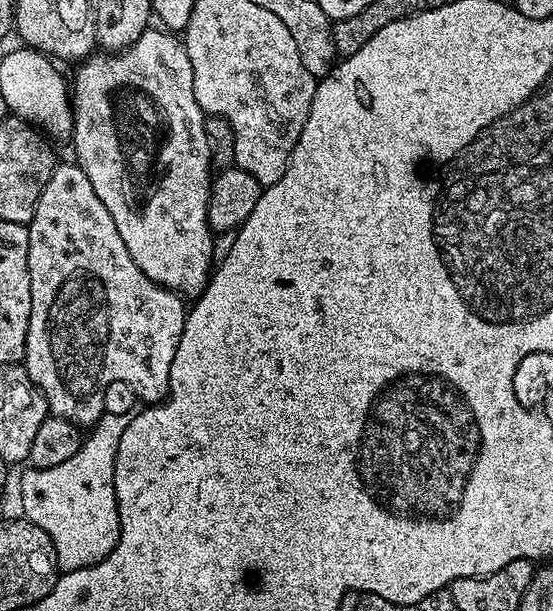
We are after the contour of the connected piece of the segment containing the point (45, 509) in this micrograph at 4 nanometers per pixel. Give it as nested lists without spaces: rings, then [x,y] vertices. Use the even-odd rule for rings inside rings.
[[[105,412],[89,431],[93,432],[89,436],[87,433],[86,439],[76,454],[56,466],[50,466],[49,469],[25,467],[25,472],[20,476],[20,504],[24,507],[23,519],[30,521],[34,526],[42,526],[42,530],[46,530],[46,534],[52,540],[57,569],[73,572],[79,568],[102,562],[102,558],[106,558],[106,554],[110,554],[110,550],[114,550],[118,542],[120,515],[118,514],[118,501],[114,494],[114,466],[116,465],[118,438],[122,438],[125,430],[124,414]]]

